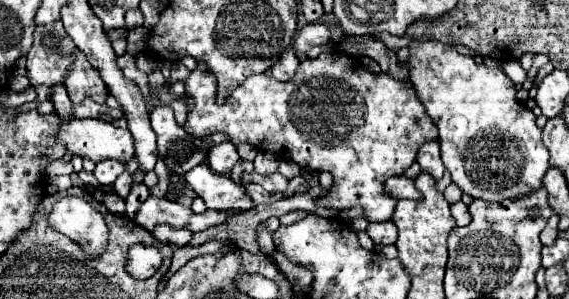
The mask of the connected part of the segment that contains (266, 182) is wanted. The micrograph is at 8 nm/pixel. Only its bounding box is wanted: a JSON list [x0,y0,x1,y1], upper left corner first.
[243,173,289,195]

